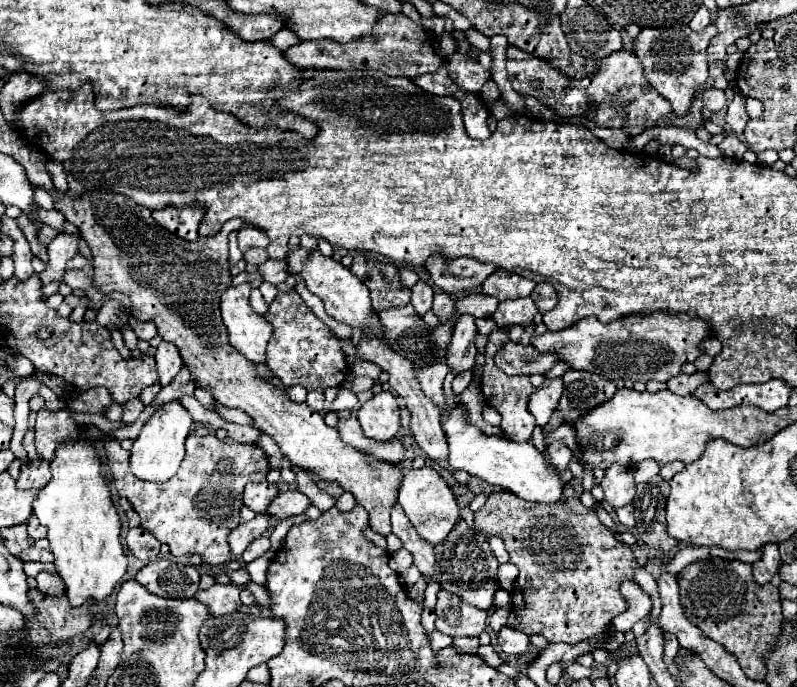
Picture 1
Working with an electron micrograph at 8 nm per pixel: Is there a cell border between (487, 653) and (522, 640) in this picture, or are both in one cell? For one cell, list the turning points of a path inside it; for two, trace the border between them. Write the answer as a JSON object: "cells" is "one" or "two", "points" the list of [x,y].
{"cells":"two","points":[[494,643],[496,649],[501,654],[501,656],[507,659]]}

